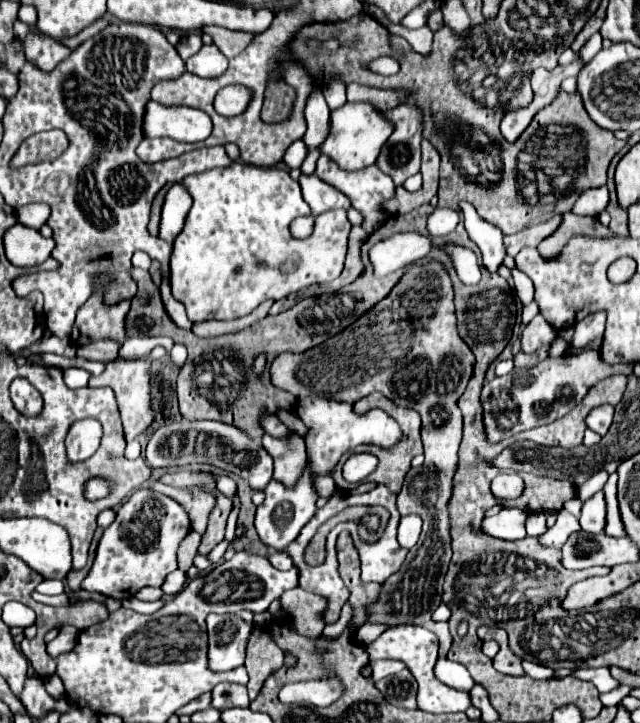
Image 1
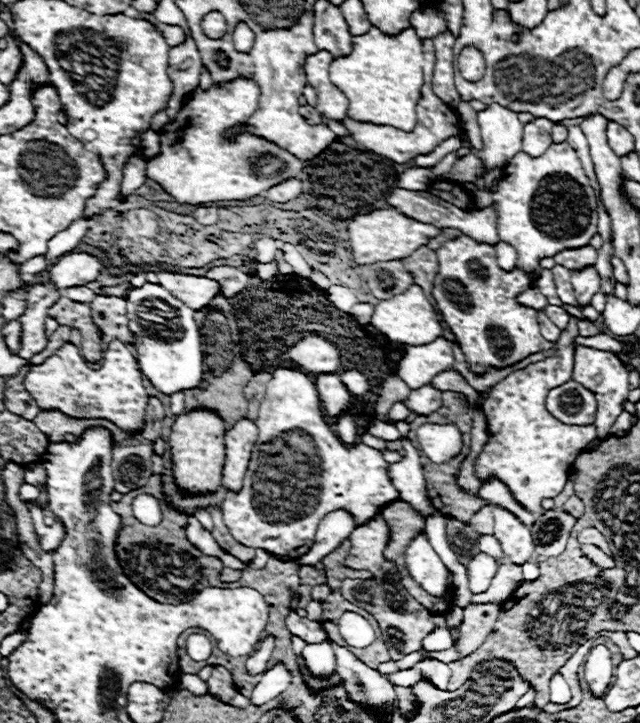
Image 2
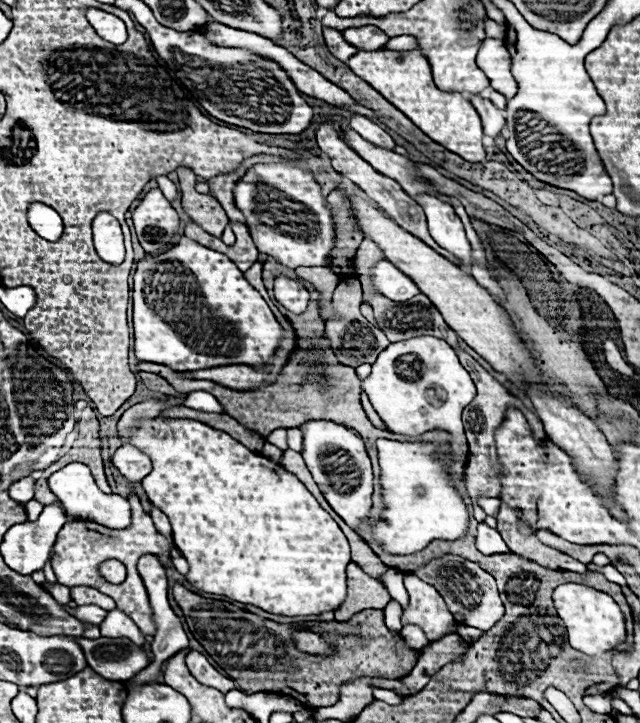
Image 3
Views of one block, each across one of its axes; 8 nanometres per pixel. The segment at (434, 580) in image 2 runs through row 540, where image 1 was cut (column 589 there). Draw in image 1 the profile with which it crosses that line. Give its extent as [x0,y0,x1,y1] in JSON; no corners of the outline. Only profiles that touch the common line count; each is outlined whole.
[586,404,614,436]

